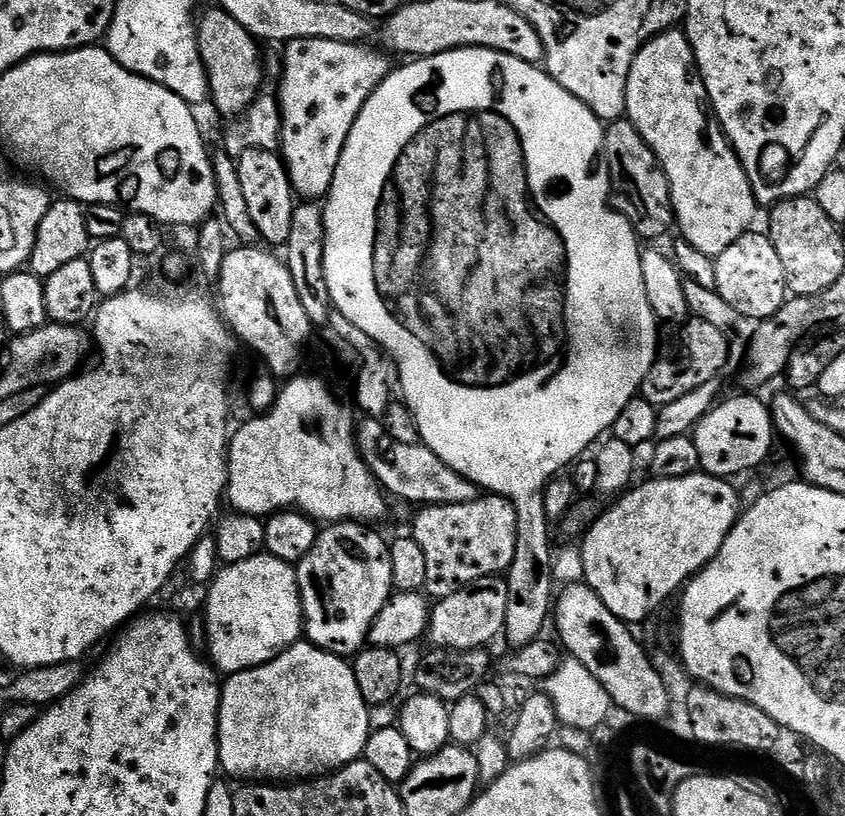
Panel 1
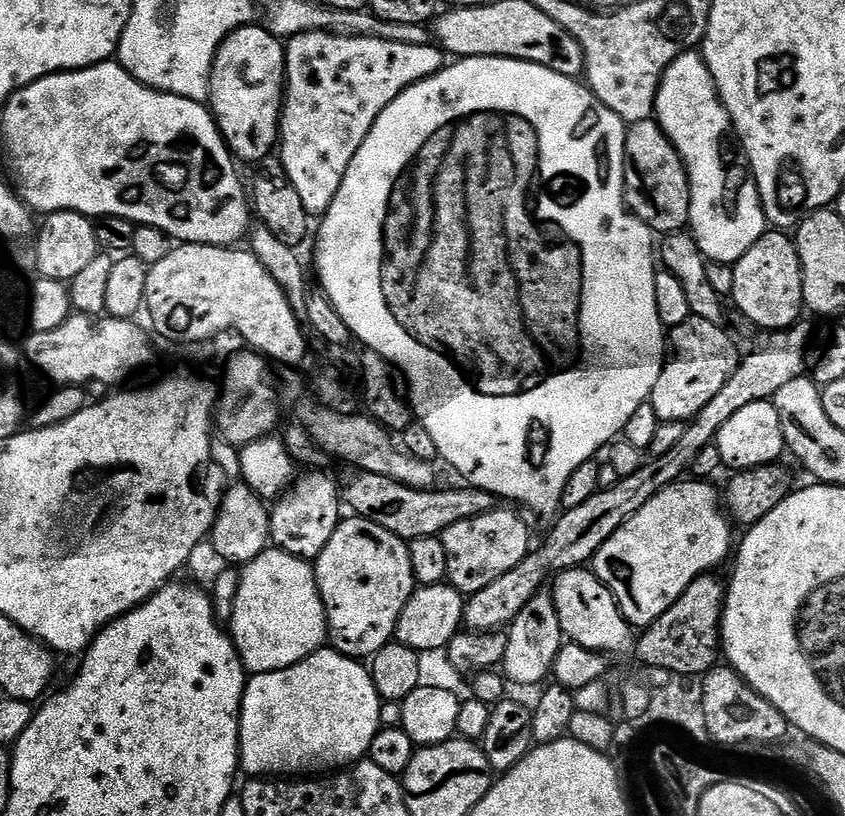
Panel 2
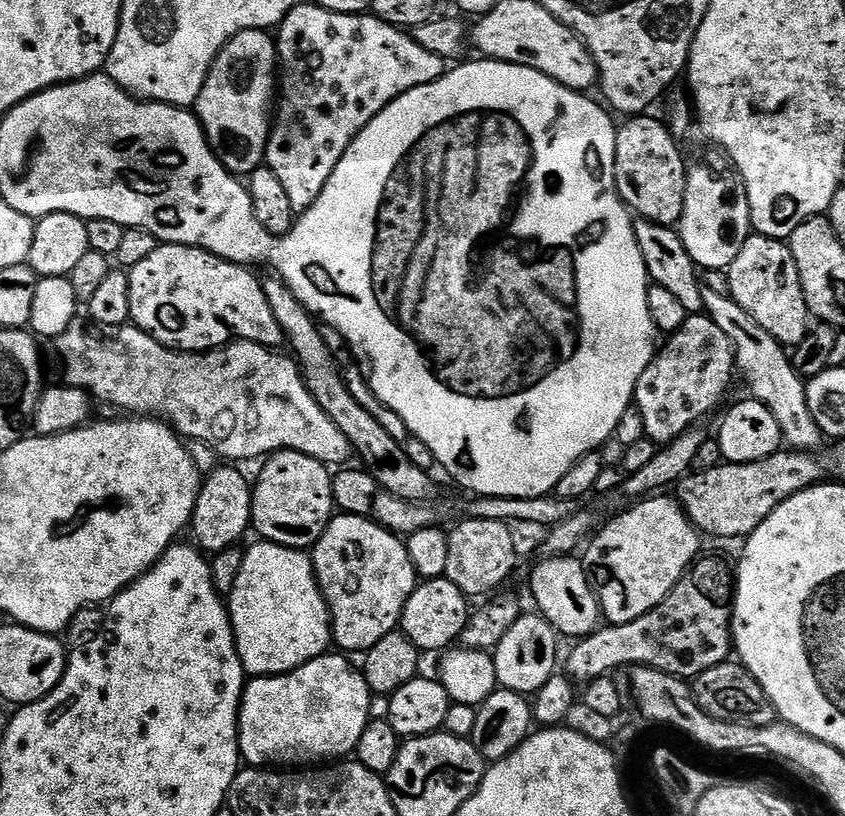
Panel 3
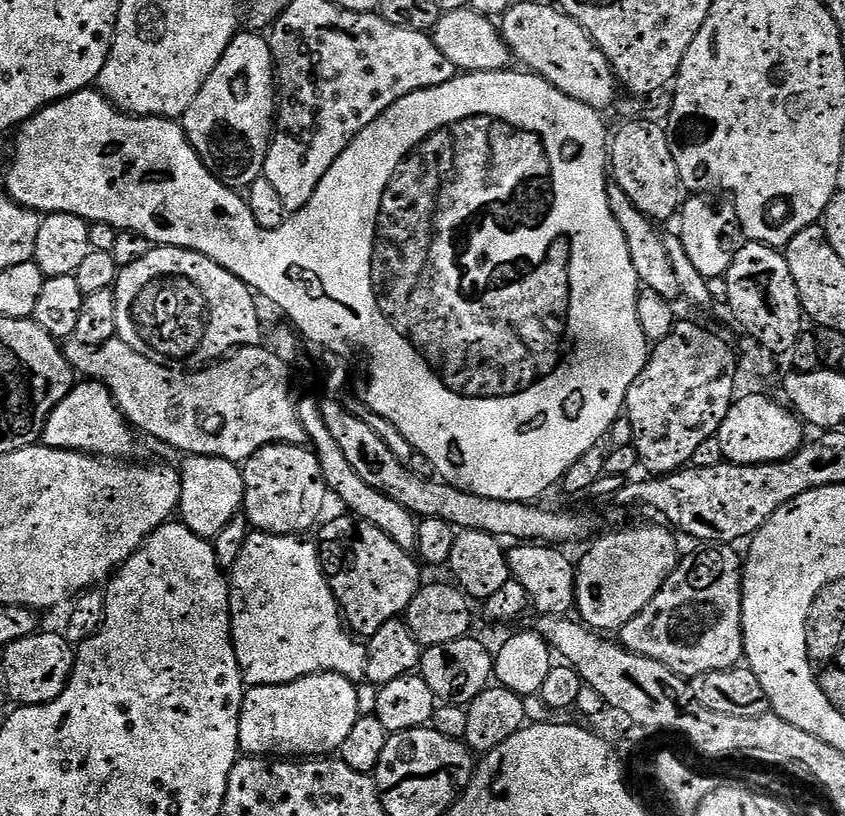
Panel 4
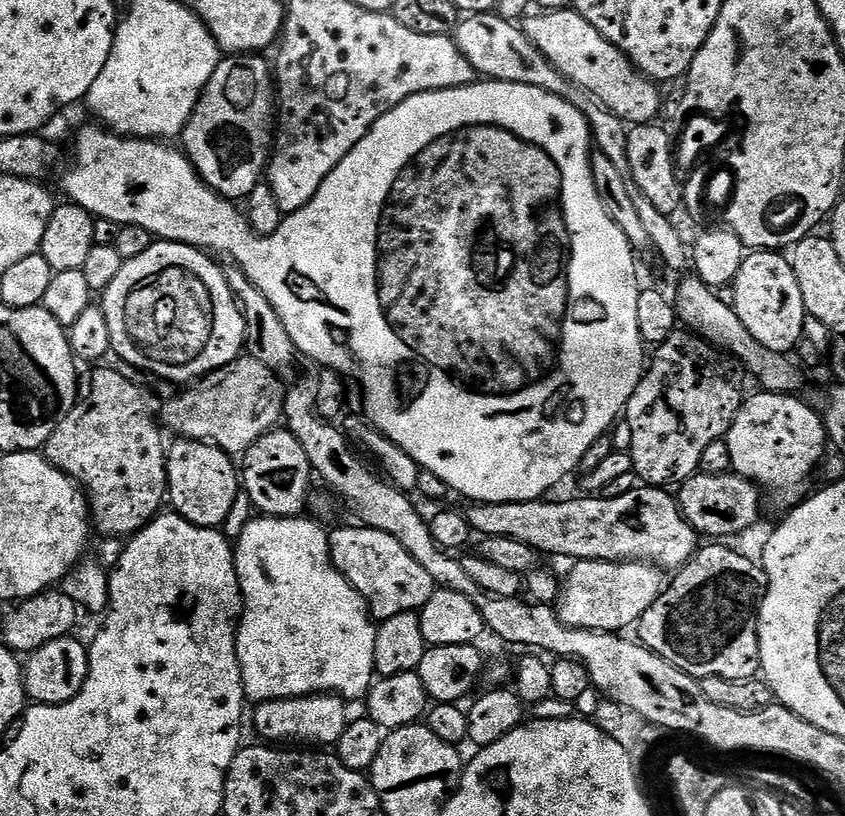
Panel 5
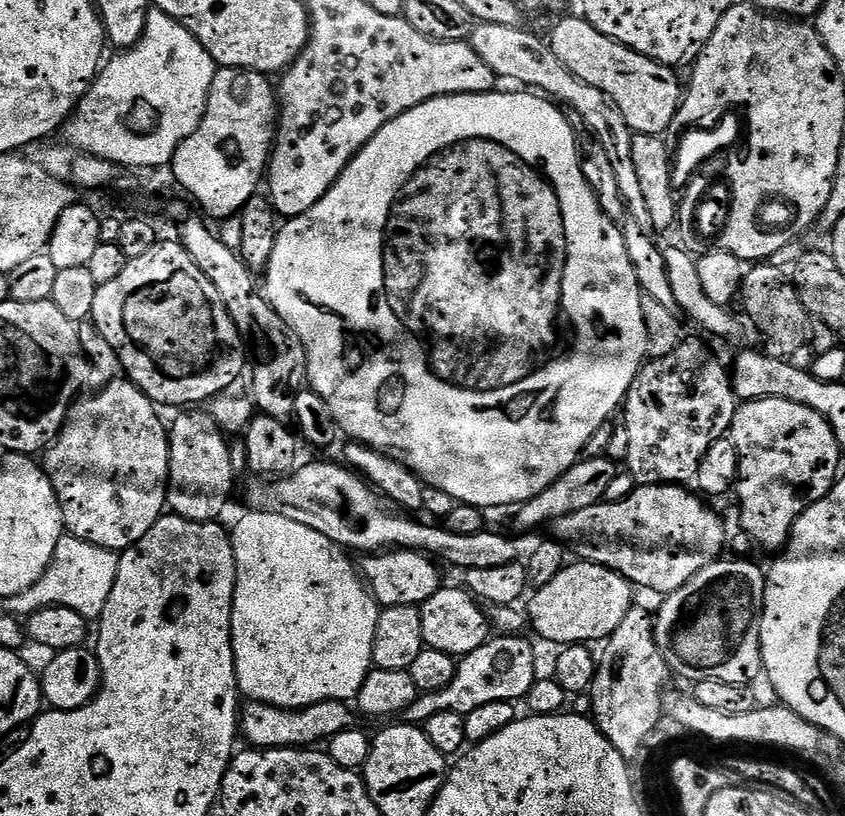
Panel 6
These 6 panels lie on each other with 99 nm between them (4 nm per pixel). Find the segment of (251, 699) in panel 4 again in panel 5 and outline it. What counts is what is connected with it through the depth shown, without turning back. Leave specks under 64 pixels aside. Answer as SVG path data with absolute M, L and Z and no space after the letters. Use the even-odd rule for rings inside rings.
M335 694L299 696L289 700L268 700L256 712L256 732L264 742L293 740L296 746L335 746L350 723L345 701Z

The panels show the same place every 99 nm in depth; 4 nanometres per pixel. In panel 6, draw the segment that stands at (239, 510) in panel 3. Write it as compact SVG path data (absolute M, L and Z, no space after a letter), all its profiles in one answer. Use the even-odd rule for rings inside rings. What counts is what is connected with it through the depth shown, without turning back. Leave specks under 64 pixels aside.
M184 410L168 434L168 498L167 507L173 513L199 524L216 522L221 519L224 507L232 496L232 452L228 449L225 433L211 415L204 410Z

